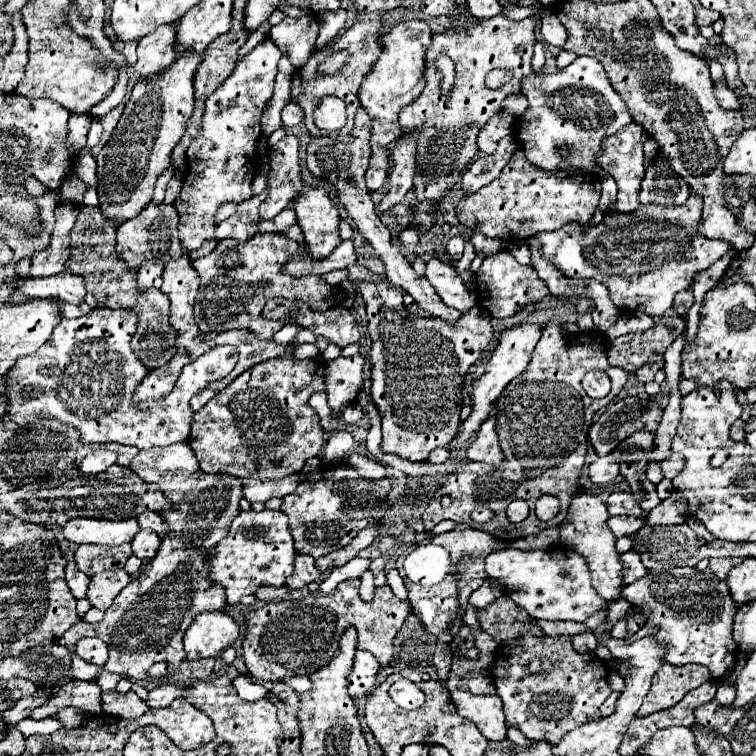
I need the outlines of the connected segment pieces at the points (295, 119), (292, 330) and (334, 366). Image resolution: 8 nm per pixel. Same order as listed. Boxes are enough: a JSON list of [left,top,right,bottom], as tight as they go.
[[281,103,303,127],[273,323,301,345],[325,355,363,415]]

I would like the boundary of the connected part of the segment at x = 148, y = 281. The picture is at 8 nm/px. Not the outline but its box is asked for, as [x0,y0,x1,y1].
[137,265,163,289]

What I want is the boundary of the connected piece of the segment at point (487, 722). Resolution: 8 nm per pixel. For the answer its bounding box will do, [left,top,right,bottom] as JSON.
[447,675,507,741]

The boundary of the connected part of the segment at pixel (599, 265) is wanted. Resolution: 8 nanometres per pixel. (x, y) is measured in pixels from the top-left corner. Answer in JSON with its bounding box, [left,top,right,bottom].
[517,195,733,317]

